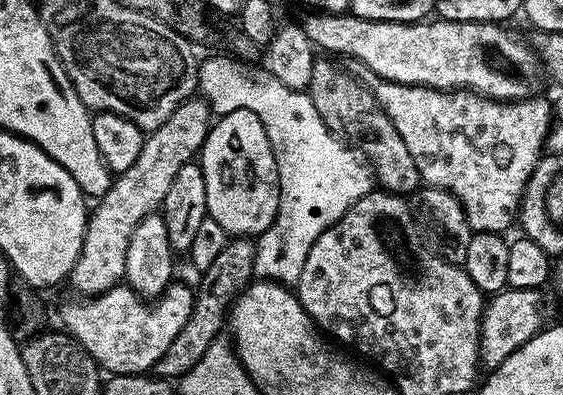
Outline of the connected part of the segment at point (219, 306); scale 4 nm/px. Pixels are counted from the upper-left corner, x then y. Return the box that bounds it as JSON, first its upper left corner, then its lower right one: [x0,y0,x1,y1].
[154,238,256,378]

